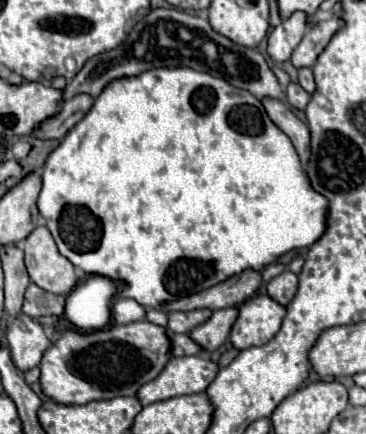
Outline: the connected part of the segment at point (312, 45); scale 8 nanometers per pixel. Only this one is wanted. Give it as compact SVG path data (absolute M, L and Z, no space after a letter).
M332 17L332 19L324 21L324 23L312 25L306 31L306 35L302 37L300 45L292 53L294 67L312 67L316 63L318 55L324 51L324 47L332 39L332 35L336 31L340 31L342 25L344 25L344 21L340 17Z

